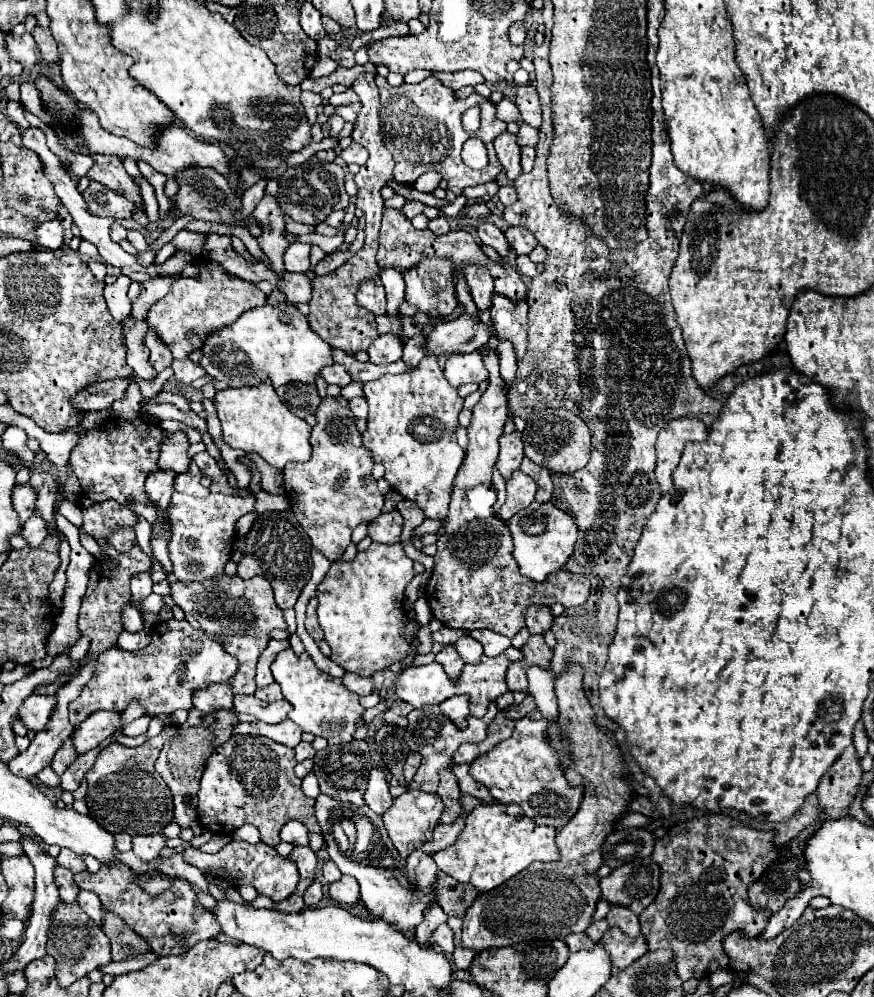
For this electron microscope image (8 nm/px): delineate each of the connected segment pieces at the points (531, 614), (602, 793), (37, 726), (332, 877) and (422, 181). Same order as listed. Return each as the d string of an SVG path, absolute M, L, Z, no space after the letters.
M532 604L532 606L526 606L526 610L524 610L524 622L526 622L526 628L530 634L544 634L550 628L552 620L554 620L554 616L552 616L550 606Z
M572 666L568 672L556 678L556 696L560 710L560 728L570 736L570 750L574 766L564 772L572 786L584 786L584 798L580 810L556 834L560 848L560 860L556 862L532 862L526 870L500 884L498 888L484 892L464 914L462 944L474 952L486 948L514 946L526 940L564 940L568 934L584 932L590 926L596 902L600 898L600 880L596 870L602 864L602 842L614 830L614 822L628 810L632 788L624 782L626 766L614 736L600 730L594 724L594 710L582 692L582 670Z
M32 694L20 704L18 718L24 722L26 728L38 732L38 730L44 730L52 708L54 708L54 696L36 696L36 694Z
M328 860L326 864L324 864L324 868L322 868L322 876L324 876L324 880L328 882L328 884L332 884L332 882L336 882L336 880L340 880L340 870L336 868L336 864L332 862L332 860Z
M426 172L414 182L414 188L422 193L431 193L441 180L442 176L438 172Z

